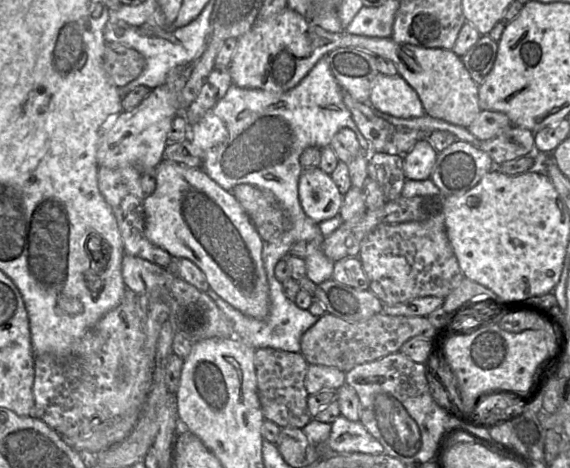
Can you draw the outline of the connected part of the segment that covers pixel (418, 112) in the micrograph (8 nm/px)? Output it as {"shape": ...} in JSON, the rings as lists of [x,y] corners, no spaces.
{"shape":[[[379,74],[368,102],[375,110],[403,119],[424,116],[417,92],[400,76]]]}

